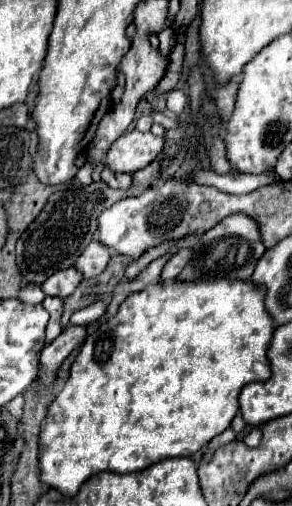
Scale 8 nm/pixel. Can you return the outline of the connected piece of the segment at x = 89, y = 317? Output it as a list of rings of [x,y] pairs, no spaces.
[[[98,301],[89,307],[83,308],[75,312],[70,322],[74,325],[86,325],[93,321],[98,320],[106,311],[106,304],[102,301]]]

